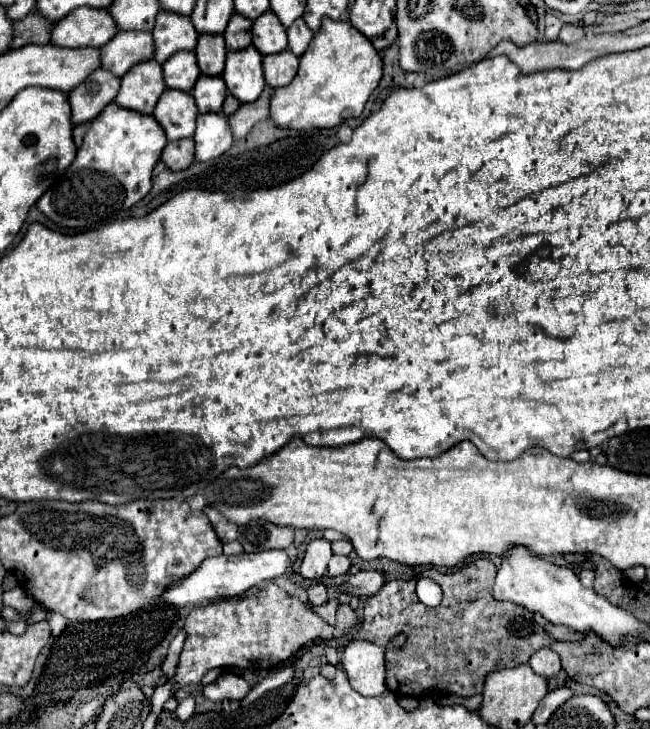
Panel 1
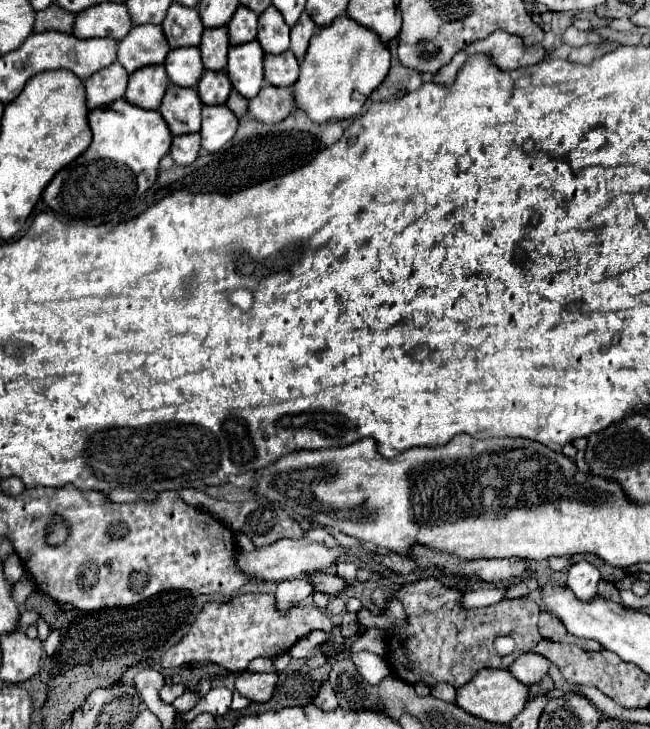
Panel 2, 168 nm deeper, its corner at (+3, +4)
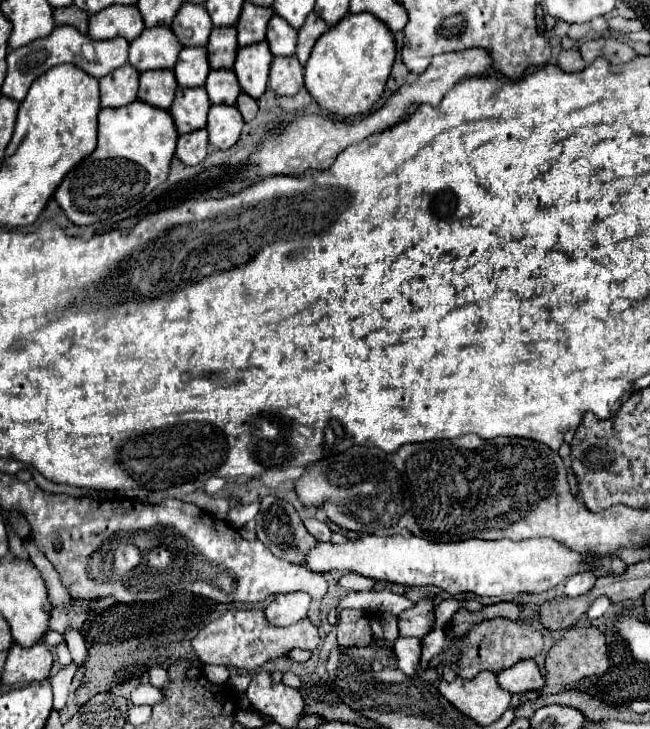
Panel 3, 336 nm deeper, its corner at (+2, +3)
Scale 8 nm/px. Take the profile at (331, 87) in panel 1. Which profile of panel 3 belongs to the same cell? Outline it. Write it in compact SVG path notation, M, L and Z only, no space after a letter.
M347 14L315 42L305 66L305 88L321 108L339 118L367 114L381 98L393 62L395 40L391 30L373 14Z

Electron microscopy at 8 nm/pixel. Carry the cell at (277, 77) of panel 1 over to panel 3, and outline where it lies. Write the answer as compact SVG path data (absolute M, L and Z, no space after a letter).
M297 56L273 58L269 86L277 96L293 96L303 88L303 66L299 64Z

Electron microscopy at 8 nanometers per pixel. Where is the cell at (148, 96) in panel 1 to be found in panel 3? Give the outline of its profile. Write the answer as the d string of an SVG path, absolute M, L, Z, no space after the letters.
M149 70L141 74L139 100L155 108L169 110L177 90L177 80L173 70Z

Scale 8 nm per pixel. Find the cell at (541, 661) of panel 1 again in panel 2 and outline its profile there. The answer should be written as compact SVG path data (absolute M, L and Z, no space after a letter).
M526 653L526 655L520 655L512 665L510 665L510 671L514 673L516 679L520 679L522 683L526 685L534 685L538 683L550 669L550 661L546 657L540 657L536 653Z

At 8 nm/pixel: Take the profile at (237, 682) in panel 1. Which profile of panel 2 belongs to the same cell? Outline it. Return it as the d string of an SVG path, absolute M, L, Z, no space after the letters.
M246 671L246 673L236 675L236 691L250 701L264 703L272 697L276 681L278 681L278 675L274 675L274 673L250 673L250 671Z

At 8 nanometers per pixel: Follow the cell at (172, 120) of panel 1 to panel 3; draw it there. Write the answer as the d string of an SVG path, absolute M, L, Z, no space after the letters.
M179 88L177 98L173 106L169 108L177 132L189 134L193 130L205 128L207 124L207 112L209 112L209 96L205 94L205 88Z

